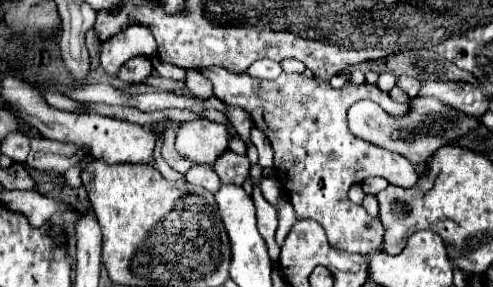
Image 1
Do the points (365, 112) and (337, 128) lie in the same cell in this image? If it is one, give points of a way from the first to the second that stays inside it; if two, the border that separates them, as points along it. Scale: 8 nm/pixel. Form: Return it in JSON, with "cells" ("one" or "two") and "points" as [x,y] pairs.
{"cells":"two","points":[[405,116],[391,116],[379,104],[369,99],[355,102],[348,109],[347,118],[350,133],[353,133],[357,138],[369,144],[383,148]]}

